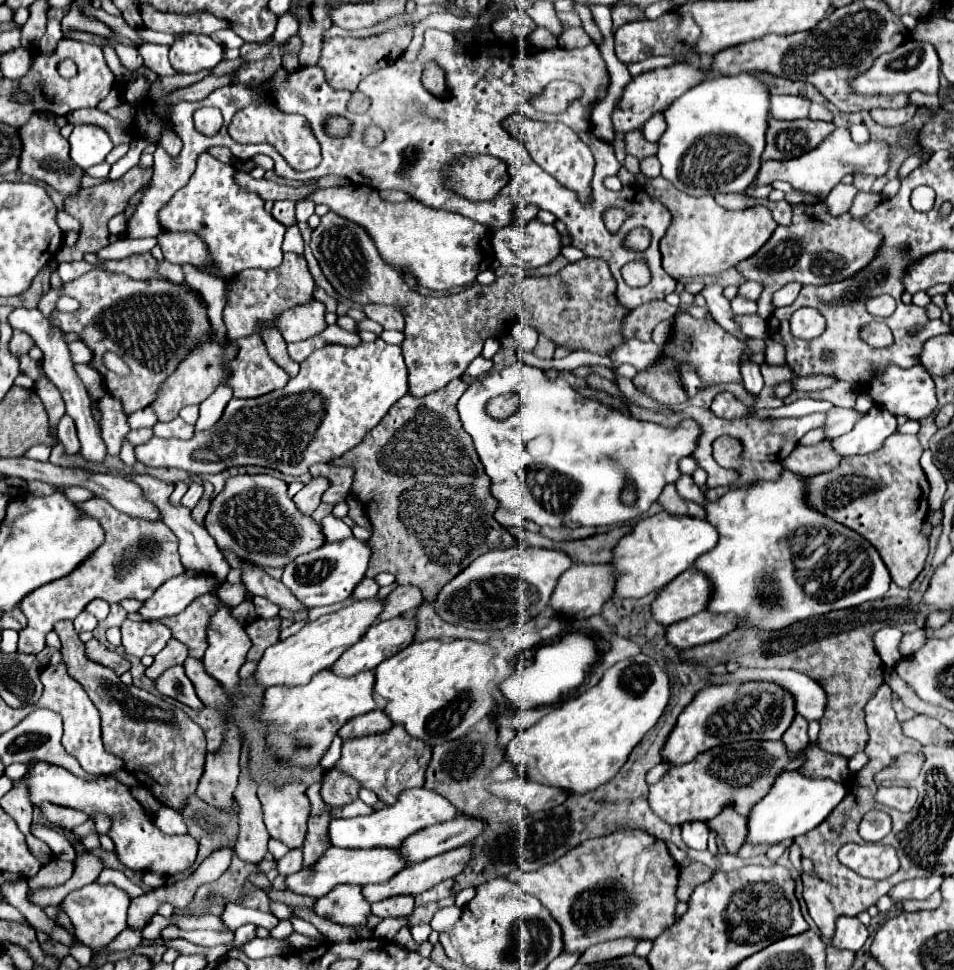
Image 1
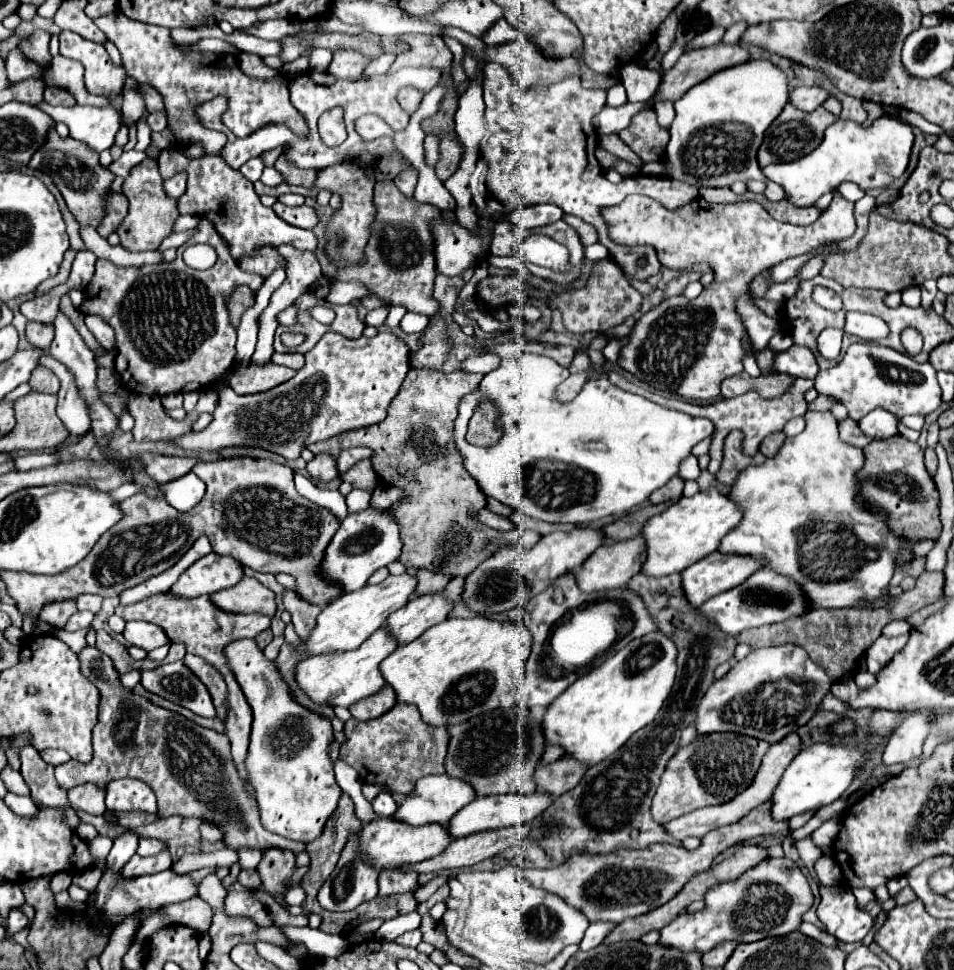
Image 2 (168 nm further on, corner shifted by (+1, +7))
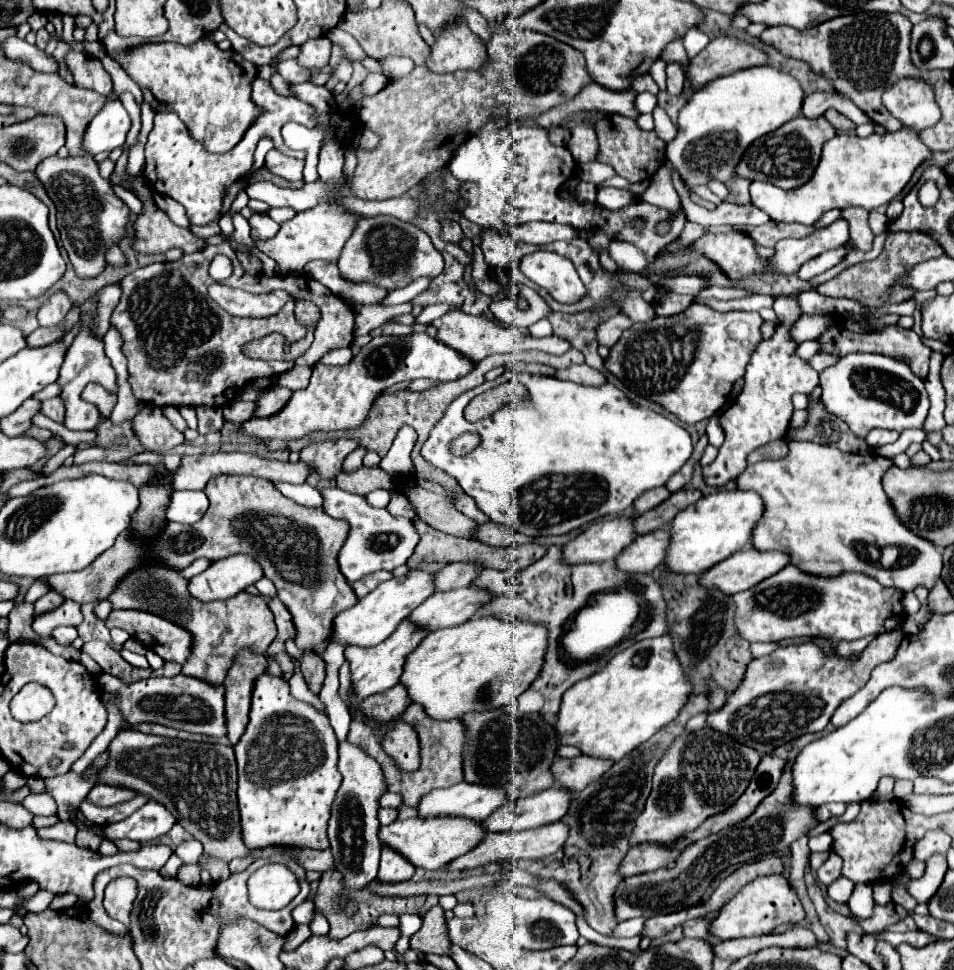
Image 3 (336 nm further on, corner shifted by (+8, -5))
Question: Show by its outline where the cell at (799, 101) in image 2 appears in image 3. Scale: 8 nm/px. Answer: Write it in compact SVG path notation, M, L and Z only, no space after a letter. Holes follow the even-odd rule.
M816 91L812 95L804 97L804 107L802 107L802 115L804 117L820 117L826 109L836 109L842 115L846 115L848 119L852 119L856 125L860 123L868 123L870 119L864 115L864 111L860 111L850 99L846 99L844 95L838 93L822 93Z

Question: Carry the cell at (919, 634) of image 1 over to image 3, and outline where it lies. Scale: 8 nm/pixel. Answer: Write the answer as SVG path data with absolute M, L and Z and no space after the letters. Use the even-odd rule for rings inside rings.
M898 631L880 633L860 653L860 661L856 661L854 665L836 659L836 655L826 657L820 651L820 647L816 647L814 643L778 647L770 655L760 657L760 659L752 659L752 663L748 663L744 679L740 681L740 687L736 687L732 693L728 693L726 703L718 711L708 711L706 725L712 727L714 731L720 731L722 735L728 735L728 737L732 737L732 739L756 749L760 755L770 755L776 747L780 747L784 743L790 743L792 739L798 739L798 737L802 737L806 733L824 731L824 727L830 723L830 717L832 717L834 709L844 699L852 697L856 691L860 691L866 685L866 681L870 679L872 669L876 665L884 663L884 661L892 661L894 659L900 641L902 641L902 635Z

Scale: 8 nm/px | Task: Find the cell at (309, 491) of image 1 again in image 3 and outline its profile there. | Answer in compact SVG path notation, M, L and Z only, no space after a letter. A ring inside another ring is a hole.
M338 439L326 443L312 443L300 451L300 459L312 467L312 473L334 481L340 473L344 457L358 447L356 439Z

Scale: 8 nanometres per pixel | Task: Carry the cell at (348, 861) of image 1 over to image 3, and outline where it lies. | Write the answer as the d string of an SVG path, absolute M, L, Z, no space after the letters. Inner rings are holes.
M436 817L436 819L408 819L408 821L396 821L386 827L380 827L378 839L384 847L392 847L392 851L404 855L414 867L422 869L440 869L454 861L456 857L468 853L476 847L476 843L484 837L484 829L480 823L462 819L462 817Z

